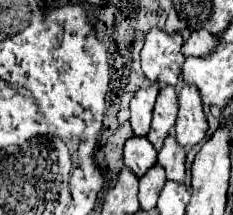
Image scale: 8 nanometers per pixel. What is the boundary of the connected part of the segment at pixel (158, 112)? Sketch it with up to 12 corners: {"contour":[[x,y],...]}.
{"contour":[[159,90],[147,140],[155,150],[175,126],[177,94]]}

